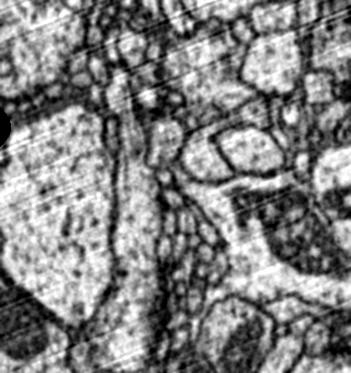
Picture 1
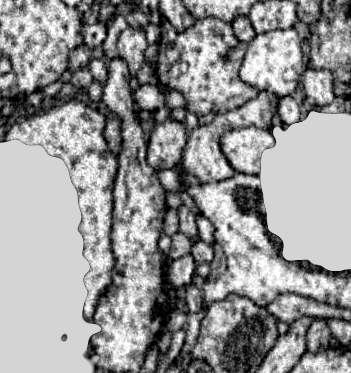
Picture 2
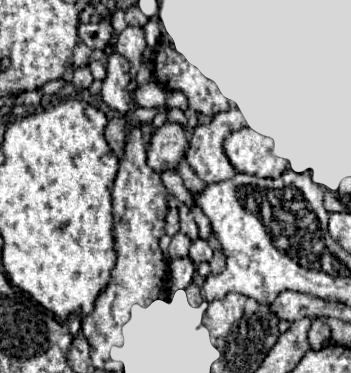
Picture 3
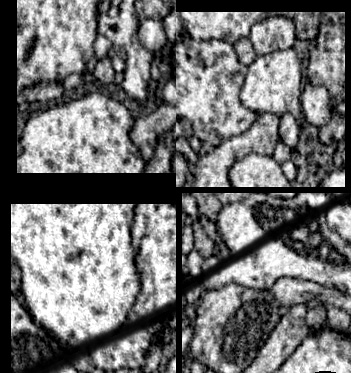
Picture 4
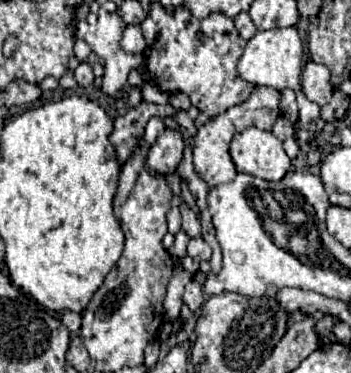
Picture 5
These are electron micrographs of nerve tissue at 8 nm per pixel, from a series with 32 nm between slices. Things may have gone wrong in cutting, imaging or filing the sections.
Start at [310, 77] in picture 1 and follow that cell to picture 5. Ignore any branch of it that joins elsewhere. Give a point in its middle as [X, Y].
[315, 81]

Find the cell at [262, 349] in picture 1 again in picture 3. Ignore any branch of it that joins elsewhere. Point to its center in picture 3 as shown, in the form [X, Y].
[236, 335]

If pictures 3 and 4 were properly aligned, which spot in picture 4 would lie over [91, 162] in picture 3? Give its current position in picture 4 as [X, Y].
[114, 161]

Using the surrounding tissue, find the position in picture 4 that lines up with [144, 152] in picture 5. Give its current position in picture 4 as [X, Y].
[170, 155]

